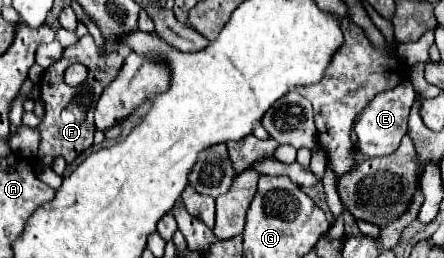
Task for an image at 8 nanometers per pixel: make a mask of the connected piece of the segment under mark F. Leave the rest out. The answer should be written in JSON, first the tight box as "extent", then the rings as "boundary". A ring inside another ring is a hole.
{"extent":[38,34,124,166],"boundary":[[[90,34],[80,38],[76,44],[68,46],[58,62],[54,62],[48,70],[44,70],[40,80],[40,100],[44,104],[44,118],[40,124],[42,142],[38,148],[38,158],[50,166],[56,156],[64,156],[66,162],[74,162],[86,148],[92,146],[94,138],[94,106],[102,94],[102,90],[116,78],[118,70],[122,68],[124,58],[118,52],[98,54],[94,40]],[[72,64],[84,64],[88,68],[88,78],[80,86],[68,86],[64,82],[64,72]]]}

